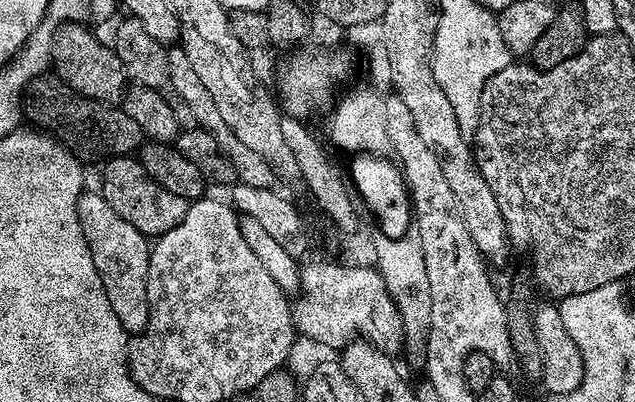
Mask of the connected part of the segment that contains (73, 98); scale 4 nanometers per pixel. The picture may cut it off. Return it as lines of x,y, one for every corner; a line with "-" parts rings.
45,73
28,84
26,102
22,107
29,124
55,133
69,151
81,160
100,159
107,161
113,157
128,157
139,152
145,142
145,135
137,122
125,113
123,106
99,103
72,90
54,73

